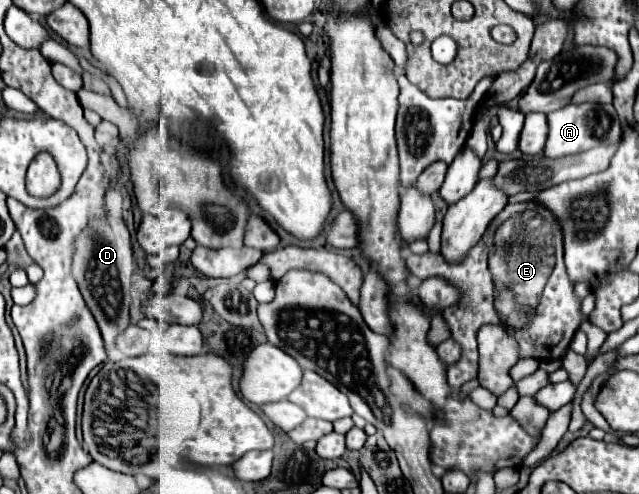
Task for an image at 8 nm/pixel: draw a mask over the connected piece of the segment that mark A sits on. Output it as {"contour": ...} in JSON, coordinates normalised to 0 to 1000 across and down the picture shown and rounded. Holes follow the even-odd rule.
{"contour":[[[909,209],[909,213],[878,217],[875,225],[856,233],[856,241],[859,241],[859,281],[850,314],[859,322],[909,310],[941,289],[959,289],[972,273],[969,233],[959,213],[947,213],[947,209]],[[922,229],[928,229],[928,245],[922,241]]]}

